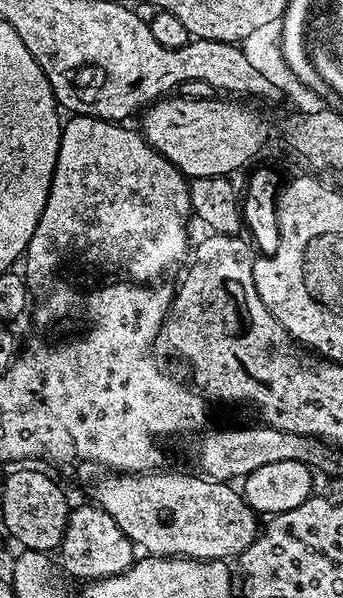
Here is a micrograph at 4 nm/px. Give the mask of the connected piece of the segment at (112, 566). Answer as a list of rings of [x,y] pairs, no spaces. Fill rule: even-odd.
[[[92,502],[74,506],[67,517],[67,529],[59,548],[59,567],[66,576],[88,581],[123,573],[135,561],[135,544],[115,525],[115,517]],[[90,503],[90,504],[89,504]],[[65,571],[66,572],[65,572]]]

